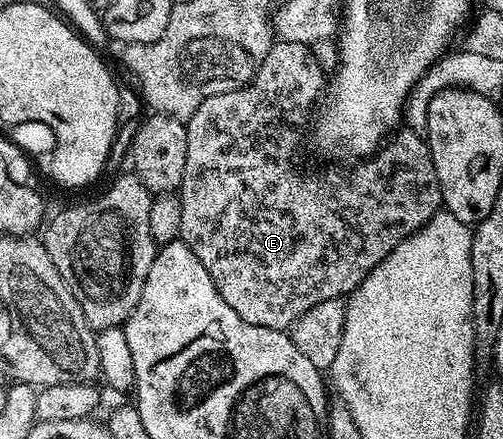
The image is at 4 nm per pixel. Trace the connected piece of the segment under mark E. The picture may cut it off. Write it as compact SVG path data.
M274 41L267 56L263 56L263 64L259 64L256 78L238 90L223 92L219 96L207 96L207 100L203 100L203 104L199 104L199 108L195 108L193 115L187 119L187 164L183 164L183 180L179 191L183 208L183 217L179 223L180 241L185 242L187 248L191 248L191 252L195 252L195 256L199 256L199 264L203 264L203 268L207 268L207 276L211 276L219 296L223 296L223 300L227 300L227 304L231 304L231 308L235 308L235 312L239 312L239 316L243 320L247 320L247 324L255 324L272 330L288 331L293 322L299 320L299 316L303 316L303 312L315 308L315 304L323 304L323 300L332 298L344 299L352 294L357 289L357 285L400 242L419 228L423 228L427 224L427 220L431 220L431 216L435 216L443 206L429 143L422 135L408 128L401 128L390 133L375 153L350 165L353 167L346 174L341 170L325 170L322 174L300 174L297 171L297 149L301 146L301 133L304 132L308 122L310 125L311 115L327 86L327 74L321 71L316 56L309 50L312 49L303 42Z

